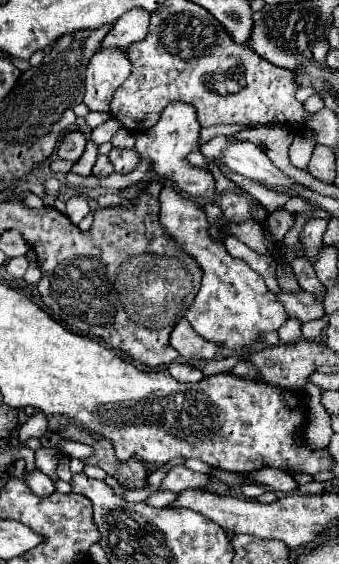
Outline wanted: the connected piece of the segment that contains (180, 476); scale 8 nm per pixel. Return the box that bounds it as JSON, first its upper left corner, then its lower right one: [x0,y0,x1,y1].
[158,466,208,494]

